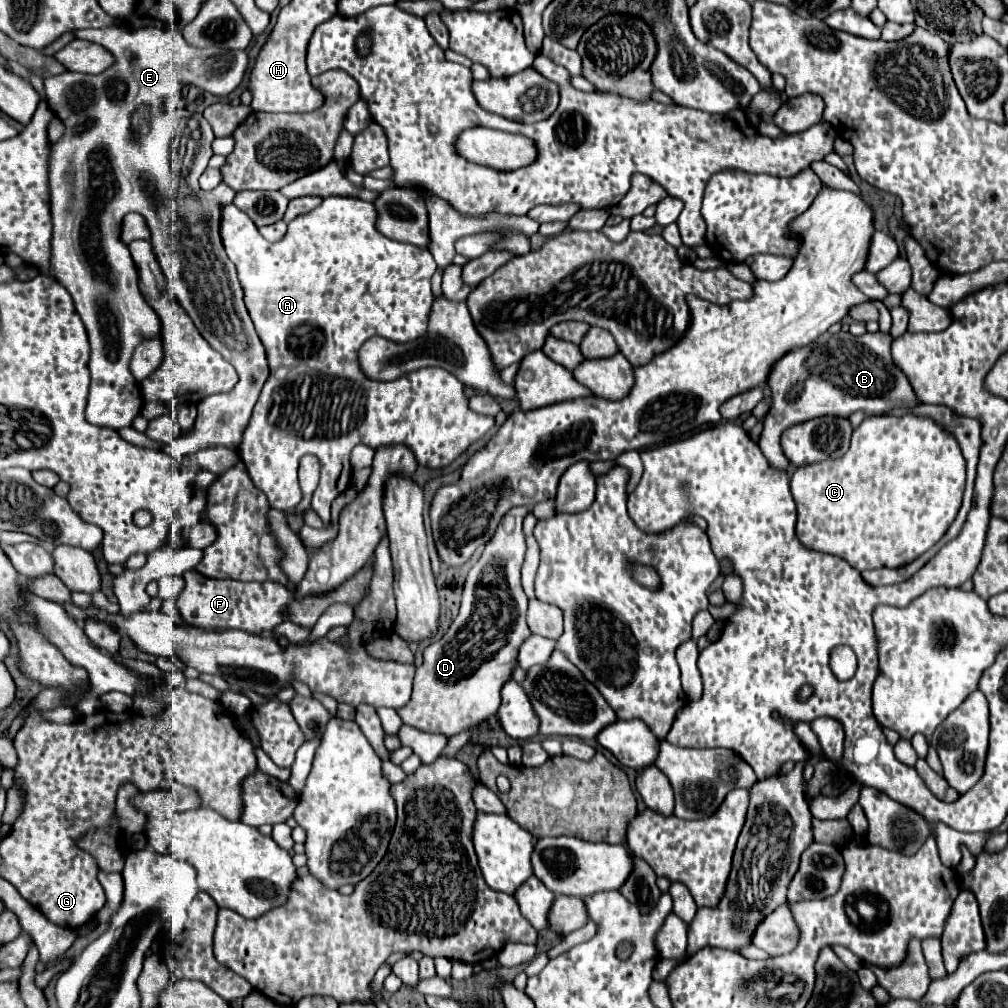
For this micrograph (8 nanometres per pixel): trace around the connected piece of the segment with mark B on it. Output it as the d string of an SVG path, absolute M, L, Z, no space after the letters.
M844 331L836 335L824 333L812 341L812 345L794 349L772 367L768 375L768 385L772 389L772 407L764 417L764 431L758 441L770 467L788 471L790 463L780 451L780 435L784 429L796 423L824 415L850 417L850 413L856 411L864 411L870 417L890 413L890 409L898 407L914 409L916 405L922 405L916 399L908 377L904 377L904 373L900 373L892 361L892 341L892 335L880 331L864 333L860 337Z

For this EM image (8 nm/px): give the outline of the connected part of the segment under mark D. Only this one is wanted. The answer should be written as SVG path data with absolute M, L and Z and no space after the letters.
M520 505L514 507L506 513L502 519L500 527L496 529L496 535L492 541L486 545L482 557L478 563L470 569L468 579L464 583L464 595L462 595L462 605L458 611L458 617L452 621L450 629L446 635L426 647L424 651L424 663L416 667L416 677L414 677L414 691L412 699L408 705L398 709L400 717L404 723L428 731L428 733L444 733L448 737L468 729L474 723L480 723L488 717L492 717L498 707L500 707L500 689L504 687L504 681L512 677L512 671L518 667L516 665L516 649L532 635L532 631L526 625L526 605L528 597L522 589L522 563L524 563L524 551L526 551L526 541L522 533L522 521L530 513L528 507Z

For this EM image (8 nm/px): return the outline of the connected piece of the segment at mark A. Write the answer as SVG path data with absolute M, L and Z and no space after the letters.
M326 197L316 209L290 221L286 235L278 243L268 243L248 217L240 219L240 213L234 205L222 211L220 235L228 257L244 257L244 301L250 307L256 333L266 347L270 379L254 406L238 453L254 485L266 493L270 507L288 511L302 501L298 461L306 453L316 455L322 463L320 485L312 495L312 509L322 521L330 521L332 501L350 485L350 453L356 445L368 443L372 449L404 445L412 449L418 465L438 469L450 465L490 433L494 417L474 413L468 407L464 385L446 369L422 367L394 381L372 381L362 373L358 349L370 337L378 335L402 343L426 333L432 307L430 279L438 269L426 249L396 243L376 229L374 203L358 197Z

